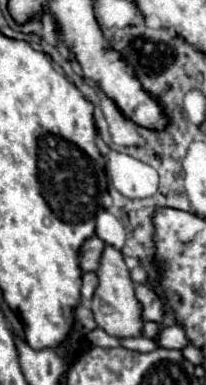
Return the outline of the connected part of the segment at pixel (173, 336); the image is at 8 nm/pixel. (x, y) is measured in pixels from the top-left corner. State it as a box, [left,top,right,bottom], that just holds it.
[157,325,189,349]

